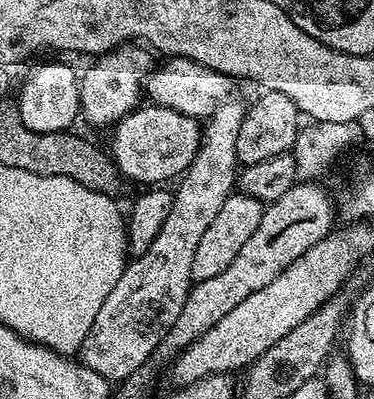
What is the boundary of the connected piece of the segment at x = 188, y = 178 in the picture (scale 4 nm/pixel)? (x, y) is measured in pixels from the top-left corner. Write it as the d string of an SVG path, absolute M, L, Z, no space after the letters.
M229 98L202 125L195 161L178 177L179 193L171 197L169 218L144 256L136 256L124 268L117 286L101 302L97 318L79 348L78 359L108 382L122 382L150 360L167 331L177 322L181 306L191 293L193 254L213 217L233 194L237 184L237 130L247 116L248 105Z

